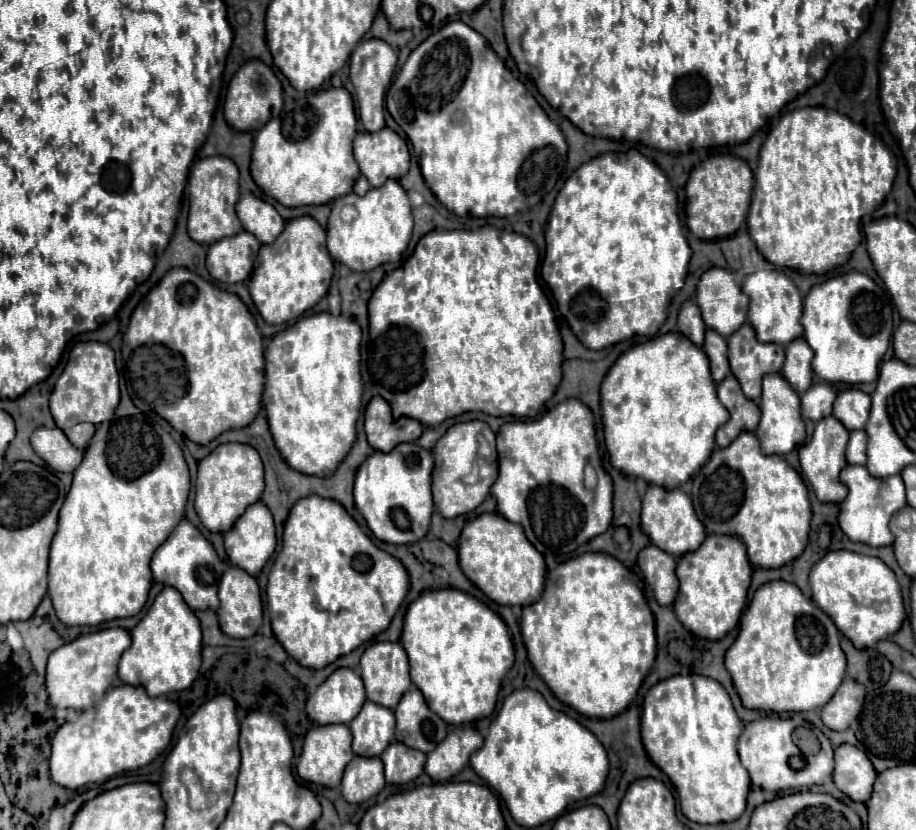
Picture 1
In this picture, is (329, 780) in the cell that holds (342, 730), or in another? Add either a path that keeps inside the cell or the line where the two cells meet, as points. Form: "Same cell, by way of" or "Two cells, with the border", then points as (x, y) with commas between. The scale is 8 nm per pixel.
Same cell, by way of (331, 780)

